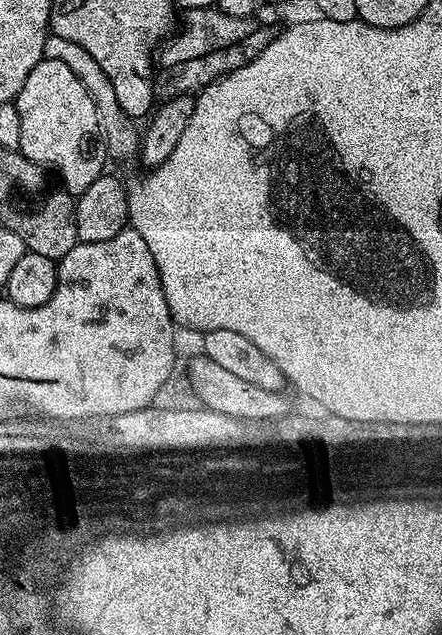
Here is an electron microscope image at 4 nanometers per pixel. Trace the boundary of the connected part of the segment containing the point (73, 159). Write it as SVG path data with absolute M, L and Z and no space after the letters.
M43 58L28 73L24 89L20 89L16 106L20 115L18 150L33 163L58 170L57 178L71 195L77 197L104 173L104 144L98 133L96 105L88 97L88 89L80 85L80 77L61 61Z

